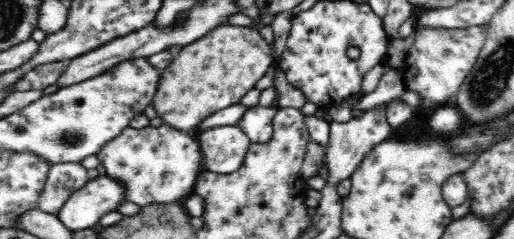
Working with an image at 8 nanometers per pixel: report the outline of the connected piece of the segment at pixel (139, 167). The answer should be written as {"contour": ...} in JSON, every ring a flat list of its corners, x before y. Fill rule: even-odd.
{"contour":[[168,124,161,127,145,127,136,129,127,127,118,137,103,146,96,154,105,166,106,174,119,183,125,183,127,200,141,207,149,205,169,205,169,203,183,203,194,194,198,175,202,173,202,154,200,144,195,136,191,136,179,129,171,128]]}

